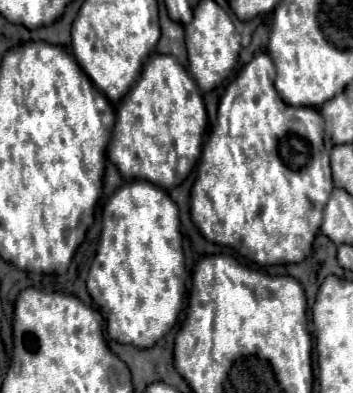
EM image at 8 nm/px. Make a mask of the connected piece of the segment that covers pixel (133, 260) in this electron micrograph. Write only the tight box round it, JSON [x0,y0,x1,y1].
[86,181,184,347]

